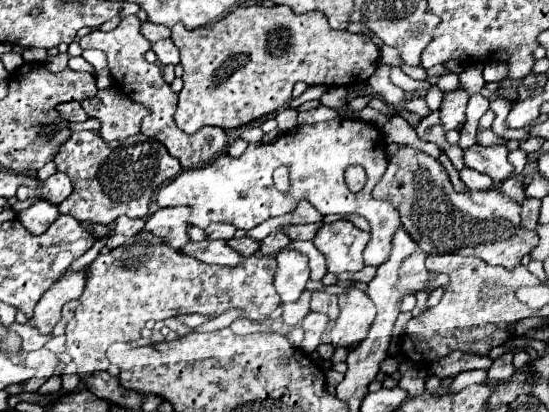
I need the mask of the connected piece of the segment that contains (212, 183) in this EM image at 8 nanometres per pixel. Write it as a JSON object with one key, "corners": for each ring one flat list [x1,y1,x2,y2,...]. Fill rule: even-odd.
{"corners":[[343,117,315,125,301,125,283,133,273,145,249,143,245,153,237,159,221,155,207,167,183,171,159,189,155,197,157,207,189,207,189,225,199,229,207,229,211,223,223,221,245,231,269,217,291,213,301,199,309,201,321,215,359,213,371,223,371,241,365,247,363,263,379,267,389,259,391,237,401,227,393,205,371,197,371,189,379,183,387,169,385,149,381,149,387,143,381,143,382,139,381,131,373,125],[281,165,289,167,291,185,287,193,281,193,273,185,273,171],[349,165,361,165,367,171,367,183,359,193,351,193,345,185,343,173]]}

